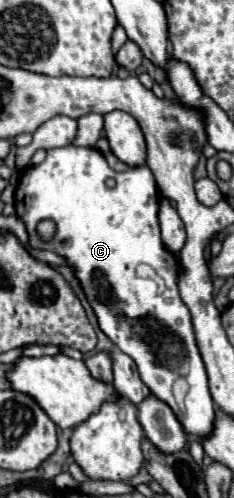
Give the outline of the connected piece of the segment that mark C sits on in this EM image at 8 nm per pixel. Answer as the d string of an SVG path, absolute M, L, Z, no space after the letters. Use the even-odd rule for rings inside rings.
M60 147L46 151L46 159L30 169L24 169L18 187L16 187L16 211L18 217L24 221L30 245L38 249L54 251L76 269L76 275L84 287L84 293L96 311L100 329L118 345L120 351L130 355L134 363L138 365L140 377L146 383L146 387L158 397L160 401L166 401L178 421L182 423L182 429L186 435L190 435L196 441L204 441L210 437L214 429L214 401L208 391L208 377L206 369L200 357L200 351L194 341L194 331L190 323L190 311L182 303L178 295L178 261L174 253L170 253L160 239L160 227L158 227L158 205L160 205L160 191L154 181L154 175L148 167L134 167L122 173L116 173L108 167L104 155L94 147ZM114 177L116 187L108 189L106 179ZM44 219L54 221L56 235L50 241L44 241L38 237L36 225ZM138 265L148 265L156 271L156 275L164 281L164 289L158 289L156 281L142 279L136 275Z

